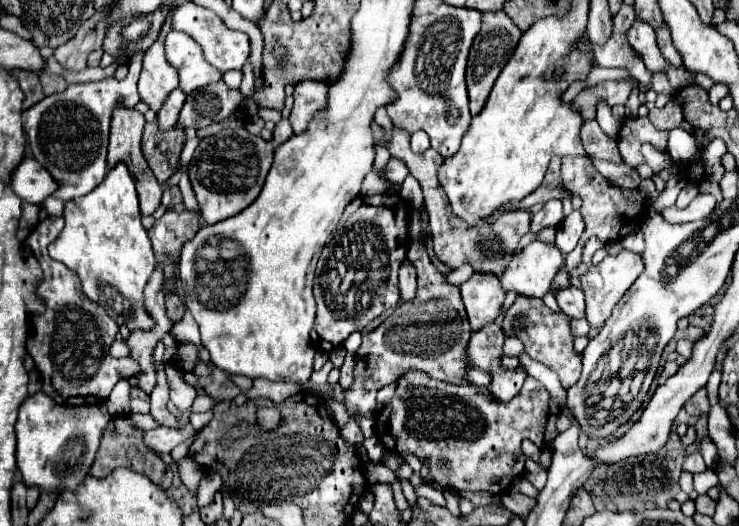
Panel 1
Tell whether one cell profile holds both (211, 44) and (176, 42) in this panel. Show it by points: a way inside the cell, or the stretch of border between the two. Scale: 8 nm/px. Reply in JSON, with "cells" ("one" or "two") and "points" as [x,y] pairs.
{"cells":"two","points":[[176,31],[190,35],[202,48],[206,61],[223,74]]}

